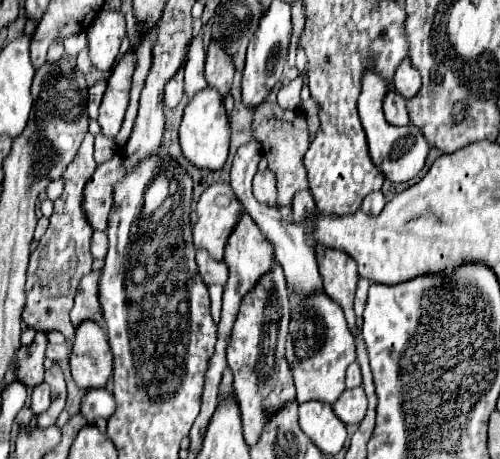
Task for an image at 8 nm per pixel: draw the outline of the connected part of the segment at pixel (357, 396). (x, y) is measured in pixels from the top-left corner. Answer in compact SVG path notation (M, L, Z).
M362 387L356 389L346 389L338 401L332 405L334 413L346 423L360 423L364 413L366 413L366 393Z

